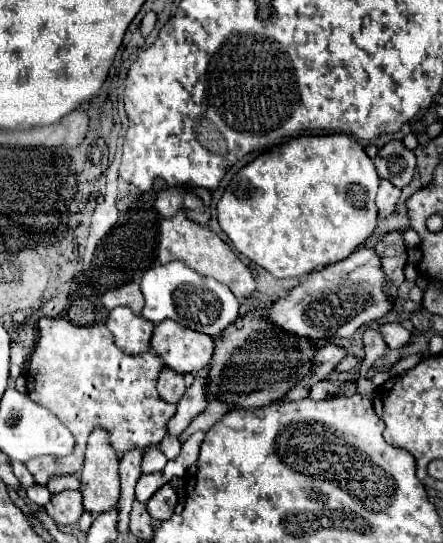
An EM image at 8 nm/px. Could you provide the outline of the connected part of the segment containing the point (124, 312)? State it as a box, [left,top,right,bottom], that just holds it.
[106,307,154,355]

